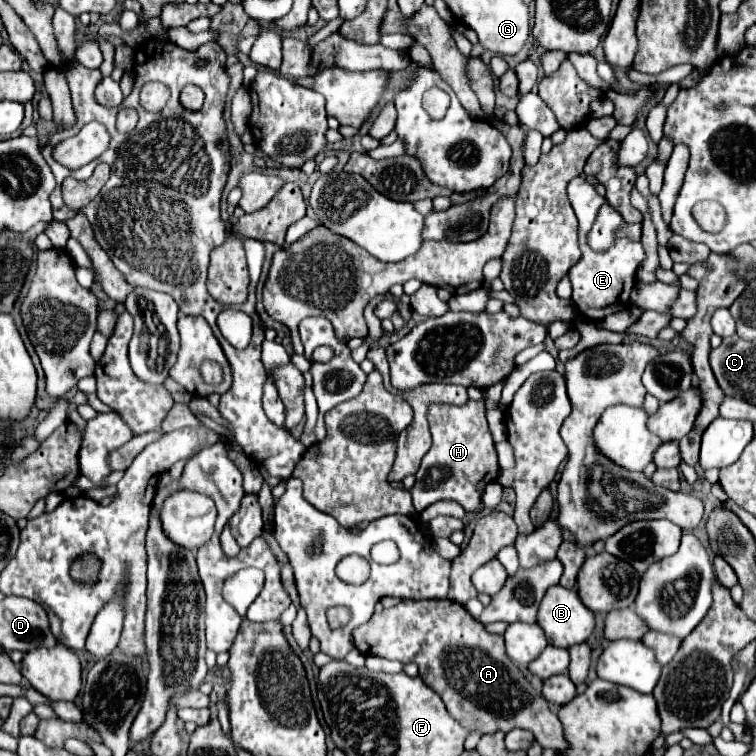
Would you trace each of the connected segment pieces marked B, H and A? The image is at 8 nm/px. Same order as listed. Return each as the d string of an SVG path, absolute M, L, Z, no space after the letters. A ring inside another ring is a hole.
M554 585L540 603L538 625L554 647L568 649L590 637L594 631L594 613L582 605L574 589Z
M466 401L464 405L434 403L428 407L428 423L432 447L422 457L416 485L410 491L414 509L420 513L440 499L458 501L466 511L480 509L484 487L498 477L498 457L486 423L484 401Z
M402 599L398 605L374 613L372 619L358 629L354 629L354 645L364 655L380 655L386 659L396 659L402 663L416 663L422 681L434 689L444 701L448 713L468 731L468 733L508 733L512 729L530 729L542 747L566 749L562 737L562 725L558 717L550 711L550 703L544 701L534 683L522 673L522 669L506 655L502 635L492 635L476 621L460 603L450 599Z

